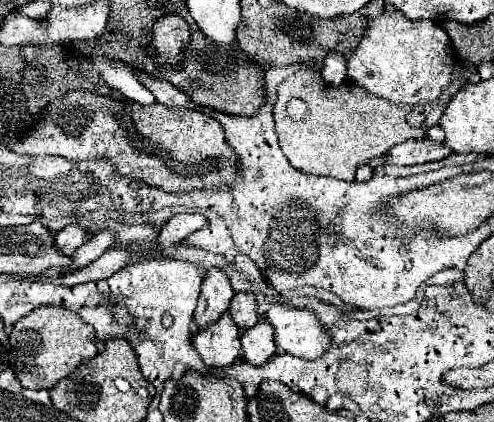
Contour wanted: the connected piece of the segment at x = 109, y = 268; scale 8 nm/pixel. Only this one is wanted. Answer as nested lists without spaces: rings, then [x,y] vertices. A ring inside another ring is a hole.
[[[111,248],[103,256],[99,256],[97,260],[93,260],[91,264],[87,264],[87,266],[83,266],[83,268],[67,274],[67,276],[63,276],[61,284],[71,288],[71,286],[77,286],[77,284],[85,284],[85,282],[105,280],[105,278],[113,276],[117,270],[121,270],[131,256],[135,256],[135,252]]]

